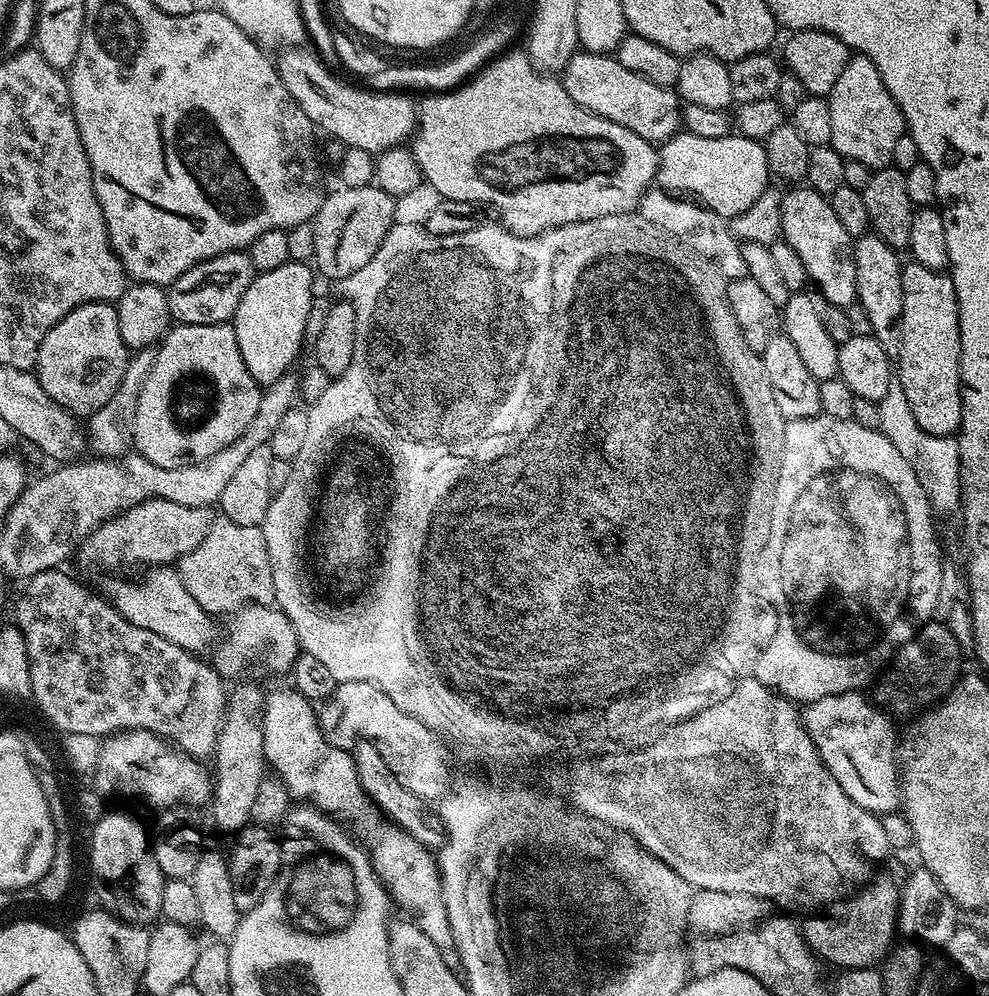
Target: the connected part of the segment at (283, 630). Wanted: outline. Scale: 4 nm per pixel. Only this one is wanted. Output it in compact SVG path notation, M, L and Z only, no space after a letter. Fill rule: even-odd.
M250 604L239 612L231 613L228 633L221 635L218 640L220 649L210 663L221 677L240 676L264 652L264 664L272 672L291 673L296 660L302 653L300 639L290 618L279 607L266 604ZM224 636L224 637L223 637Z

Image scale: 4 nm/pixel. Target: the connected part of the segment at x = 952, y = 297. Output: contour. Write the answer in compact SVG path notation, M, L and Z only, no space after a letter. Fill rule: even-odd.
M915 262L905 263L900 269L902 278L902 314L900 315L900 354L898 357L898 375L906 392L910 409L918 426L926 433L955 437L962 422L962 387L960 382L960 359L962 342L960 341L960 307L956 301L956 291L951 275L943 271L928 269Z

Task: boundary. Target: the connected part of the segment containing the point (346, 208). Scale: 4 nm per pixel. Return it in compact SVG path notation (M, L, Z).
M369 186L367 188L345 188L337 187L337 192L332 192L323 197L320 202L320 208L316 211L312 220L314 230L314 264L324 276L336 282L343 282L350 274L354 274L354 270L362 270L362 266L366 266L366 262L370 262L370 258L374 258L374 254L378 254L378 246L382 246L382 242L386 238L386 234L392 229L396 216L397 201L390 193L386 193L377 186Z

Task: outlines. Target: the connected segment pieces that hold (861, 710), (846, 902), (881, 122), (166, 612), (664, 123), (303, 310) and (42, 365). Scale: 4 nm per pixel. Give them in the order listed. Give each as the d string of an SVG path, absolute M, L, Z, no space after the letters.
M857 690L813 700L803 705L802 719L826 770L834 774L838 786L862 810L885 814L901 807L896 728L892 725L893 717L869 697L868 701L864 694Z
M878 876L855 894L829 903L823 910L813 911L809 915L812 917L803 921L804 941L821 961L829 960L840 970L871 968L893 951L898 936L896 917L900 914L901 885L888 876Z
M849 55L826 99L830 106L831 148L845 161L857 160L871 170L889 167L894 145L906 134L906 125L898 102L894 102L890 90L886 90L886 82L882 82L882 74L878 74L878 66L868 56Z
M152 566L147 569L144 578L137 584L127 584L124 580L112 580L108 584L107 599L112 607L117 608L134 626L142 626L146 630L154 630L162 638L182 646L188 652L196 654L208 643L215 641L218 631L212 625L213 617L194 602L190 590L182 586L182 578L175 567Z
M577 50L564 67L562 83L578 106L634 130L638 138L663 142L681 131L682 101L675 87L660 86L650 78L642 78L642 74L634 74L634 70L626 70L615 55Z
M289 262L269 272L257 274L236 307L234 327L238 338L238 350L242 354L242 362L246 362L246 370L250 370L252 377L261 386L267 386L278 378L289 375L291 368L288 367L295 362L296 355L304 344L304 331L308 328L308 315L312 312L313 269L308 267L304 262Z
M111 303L80 304L42 338L34 369L42 389L73 414L91 414L106 402L126 373L130 349L122 342L118 314Z

